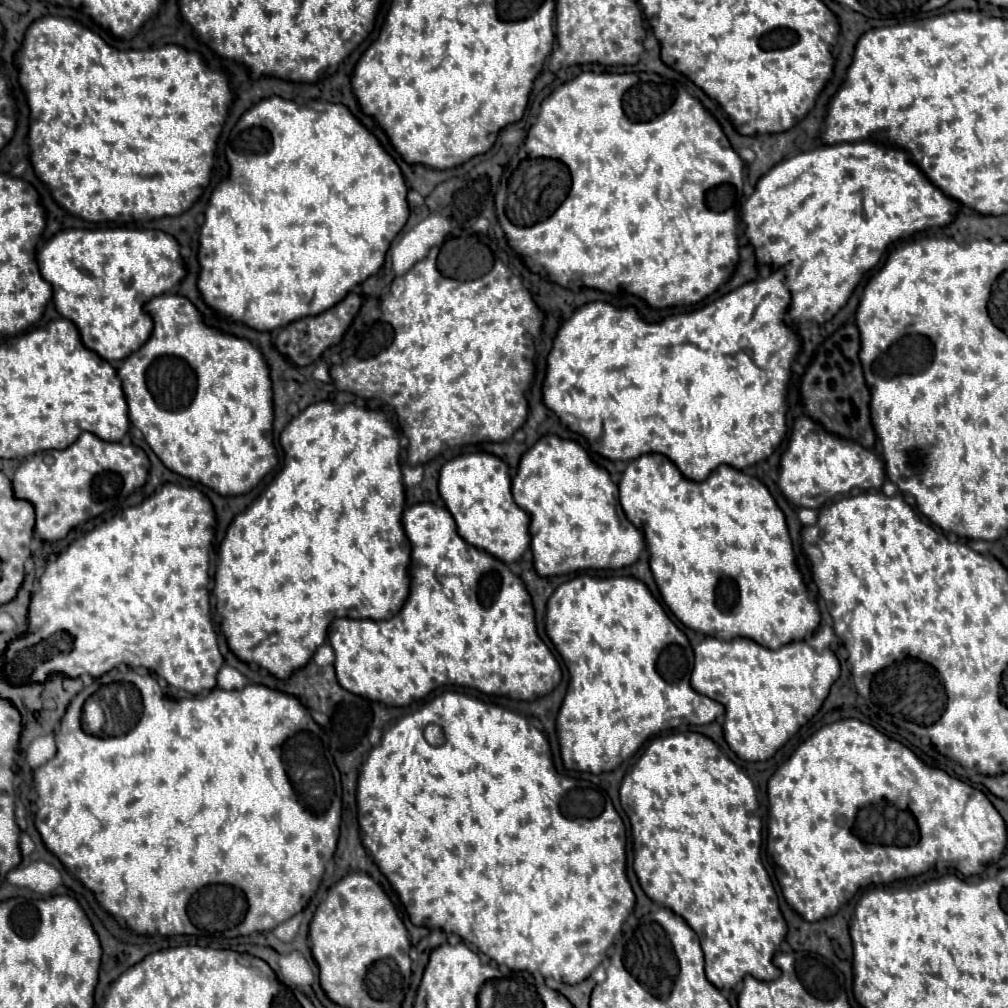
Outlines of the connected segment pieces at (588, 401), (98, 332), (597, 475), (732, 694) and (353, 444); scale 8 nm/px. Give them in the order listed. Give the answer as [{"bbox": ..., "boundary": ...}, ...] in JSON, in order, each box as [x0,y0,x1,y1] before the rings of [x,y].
[{"bbox":[541,271,801,481],"boundary":[[[775,271],[769,277],[745,283],[743,287],[723,295],[721,299],[705,305],[699,311],[667,317],[663,323],[645,323],[641,321],[635,309],[615,309],[613,305],[603,303],[603,301],[595,301],[595,303],[587,303],[579,307],[575,315],[571,315],[559,327],[553,339],[551,353],[547,355],[547,371],[545,371],[545,379],[541,385],[543,405],[551,409],[569,431],[585,437],[591,453],[597,453],[609,461],[629,461],[641,455],[659,453],[659,455],[665,455],[671,463],[675,463],[681,475],[691,481],[707,479],[711,471],[715,471],[719,465],[729,465],[741,471],[753,463],[767,459],[785,435],[785,411],[787,411],[785,393],[787,393],[787,383],[791,377],[791,361],[801,349],[801,339],[793,331],[793,327],[783,323],[783,315],[789,307],[791,295],[781,279],[783,279],[781,273]]]},{"bbox":[35,227,185,363],"boundary":[[[99,227],[99,229],[91,229],[91,231],[85,231],[85,229],[63,229],[63,231],[55,233],[53,237],[43,239],[43,245],[41,245],[41,249],[37,251],[35,259],[37,259],[37,265],[39,265],[39,271],[41,271],[43,279],[45,279],[45,281],[51,285],[51,289],[53,289],[53,303],[55,303],[57,313],[59,313],[61,317],[69,319],[69,321],[77,327],[77,331],[79,331],[79,335],[81,335],[81,341],[83,341],[83,345],[85,345],[87,349],[91,349],[93,353],[97,353],[101,359],[105,359],[105,361],[109,361],[109,363],[117,363],[117,361],[129,357],[133,351],[137,351],[137,349],[149,339],[151,329],[153,329],[153,321],[151,321],[151,317],[143,311],[143,305],[145,305],[151,297],[157,297],[157,295],[161,295],[163,291],[173,289],[173,287],[185,277],[185,269],[183,269],[183,265],[181,265],[181,261],[179,261],[179,245],[177,245],[177,241],[175,241],[171,235],[167,235],[167,233],[163,233],[163,231],[137,231],[137,229],[111,229],[111,227]]]},{"bbox":[511,435,645,577],"boundary":[[[547,435],[543,439],[539,439],[519,461],[519,467],[517,467],[517,473],[511,481],[511,493],[513,493],[513,499],[517,503],[519,509],[523,509],[531,523],[529,523],[529,537],[531,537],[531,551],[533,551],[533,567],[537,571],[539,577],[551,577],[551,575],[567,575],[567,573],[575,573],[575,571],[585,571],[585,569],[621,569],[621,567],[627,567],[631,563],[637,561],[641,549],[645,547],[645,541],[643,541],[643,535],[637,527],[633,527],[629,523],[629,519],[625,517],[621,505],[619,505],[619,491],[617,491],[617,485],[613,485],[613,481],[609,479],[609,473],[601,467],[597,467],[591,457],[585,453],[585,449],[575,443],[575,441],[565,441],[565,439],[559,439],[559,437],[553,437],[553,435]]]},{"bbox":[691,637,839,761],"boundary":[[[705,637],[695,649],[695,663],[691,673],[691,687],[707,695],[709,699],[721,703],[725,707],[725,723],[723,737],[731,751],[743,761],[765,761],[771,759],[779,747],[783,747],[801,725],[805,725],[823,705],[829,687],[839,677],[839,661],[831,649],[815,651],[803,641],[793,641],[779,649],[767,649],[751,639],[733,639],[721,641],[713,637]]]},{"bbox":[213,401,411,679],"boundary":[[[321,401],[315,405],[309,405],[301,415],[297,415],[279,435],[281,449],[285,453],[283,469],[277,475],[277,479],[269,485],[269,489],[243,513],[239,513],[233,523],[229,525],[225,539],[219,545],[219,561],[215,569],[215,583],[213,583],[213,595],[215,595],[215,609],[221,617],[221,633],[229,645],[229,649],[237,655],[243,663],[255,663],[261,669],[269,671],[277,679],[289,679],[297,669],[305,667],[317,647],[325,643],[325,633],[333,617],[351,617],[351,619],[373,619],[373,621],[385,621],[399,613],[403,607],[403,601],[409,593],[409,553],[411,545],[403,533],[401,527],[401,513],[405,505],[405,491],[401,481],[401,469],[399,469],[399,439],[395,435],[395,429],[385,419],[381,411],[371,411],[363,407],[349,405],[333,405],[329,401]]]}]

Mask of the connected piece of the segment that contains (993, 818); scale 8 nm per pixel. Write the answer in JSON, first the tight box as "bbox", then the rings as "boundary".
{"bbox":[767,719,1007,921],"boundary":[[[843,719],[843,721],[831,723],[831,725],[823,727],[823,729],[819,729],[815,735],[811,735],[807,741],[803,741],[795,749],[795,753],[789,757],[789,763],[785,761],[773,773],[773,777],[769,779],[767,797],[769,797],[767,853],[771,855],[775,866],[779,868],[779,873],[776,877],[787,903],[793,907],[795,913],[799,913],[807,921],[819,921],[823,917],[833,915],[845,901],[849,901],[849,895],[853,897],[853,893],[859,887],[887,885],[887,883],[893,883],[897,879],[917,877],[917,875],[927,873],[927,871],[931,871],[935,867],[953,867],[959,873],[963,873],[965,877],[977,875],[977,873],[981,873],[985,869],[985,865],[999,861],[999,857],[1001,857],[1001,853],[1005,849],[1005,843],[1007,843],[1007,831],[1005,831],[1005,823],[1003,823],[1001,815],[995,811],[991,801],[979,789],[973,789],[971,785],[949,777],[941,769],[927,767],[907,747],[903,747],[897,741],[887,739],[877,729],[873,729],[871,725],[861,723],[857,719]]]}

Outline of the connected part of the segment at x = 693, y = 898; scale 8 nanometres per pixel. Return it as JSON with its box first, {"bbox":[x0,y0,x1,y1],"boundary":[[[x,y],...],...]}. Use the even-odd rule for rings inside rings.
{"bbox":[619,733,787,991],"boundary":[[[671,733],[667,737],[657,737],[651,741],[651,745],[645,749],[645,753],[639,757],[637,765],[633,767],[633,771],[623,777],[619,797],[621,797],[621,807],[625,809],[625,813],[631,821],[631,829],[633,829],[633,849],[635,849],[633,869],[639,879],[639,885],[651,901],[655,901],[655,903],[671,909],[675,915],[683,917],[687,921],[687,925],[697,933],[697,937],[701,941],[701,949],[705,953],[705,975],[707,975],[709,983],[713,983],[717,989],[723,991],[723,989],[731,989],[745,975],[753,975],[759,981],[775,981],[781,975],[781,971],[777,971],[777,967],[771,963],[771,959],[787,933],[787,925],[779,911],[779,901],[777,901],[773,883],[771,883],[765,867],[761,865],[761,855],[759,855],[761,853],[761,819],[755,815],[757,791],[755,791],[751,779],[733,761],[729,761],[709,737],[705,737],[701,733]]]}

